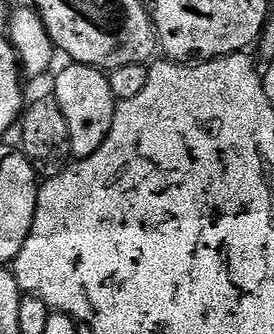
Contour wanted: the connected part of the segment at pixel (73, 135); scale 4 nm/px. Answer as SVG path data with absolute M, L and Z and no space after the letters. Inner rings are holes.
M71 62L58 74L53 90L54 103L61 108L70 153L76 159L88 158L105 142L113 124L117 103L107 74L95 66Z

